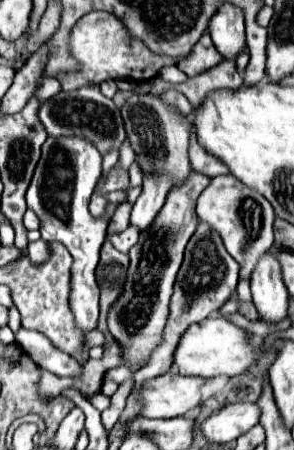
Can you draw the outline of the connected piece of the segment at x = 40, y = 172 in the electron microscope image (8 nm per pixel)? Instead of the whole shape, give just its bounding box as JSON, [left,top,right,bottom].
[27,135,107,331]

